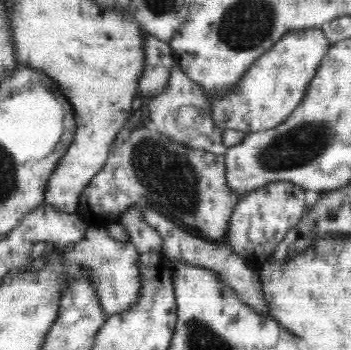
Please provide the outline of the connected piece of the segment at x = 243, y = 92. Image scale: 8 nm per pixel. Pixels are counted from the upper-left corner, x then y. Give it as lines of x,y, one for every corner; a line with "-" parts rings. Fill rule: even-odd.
320,27
282,36
251,64
233,92
209,98
213,125
223,130
233,128
250,133
275,128
287,120
307,94
307,88
331,45

